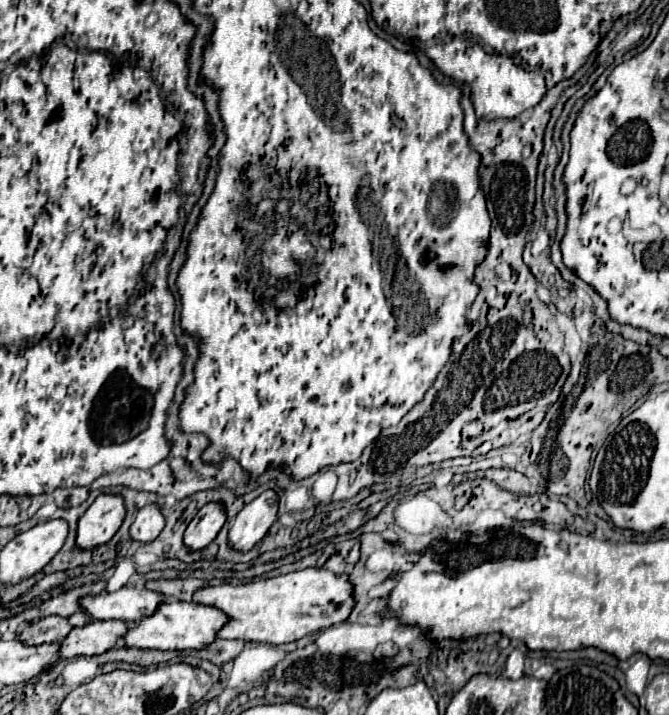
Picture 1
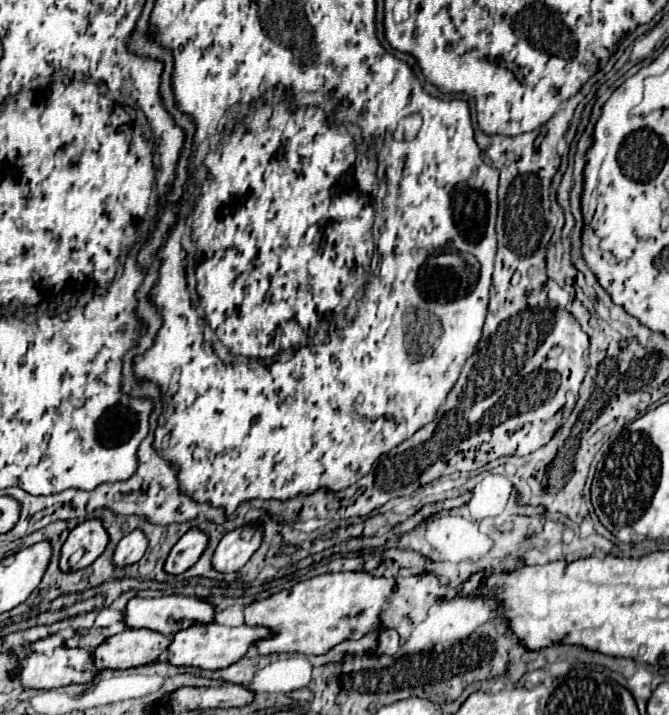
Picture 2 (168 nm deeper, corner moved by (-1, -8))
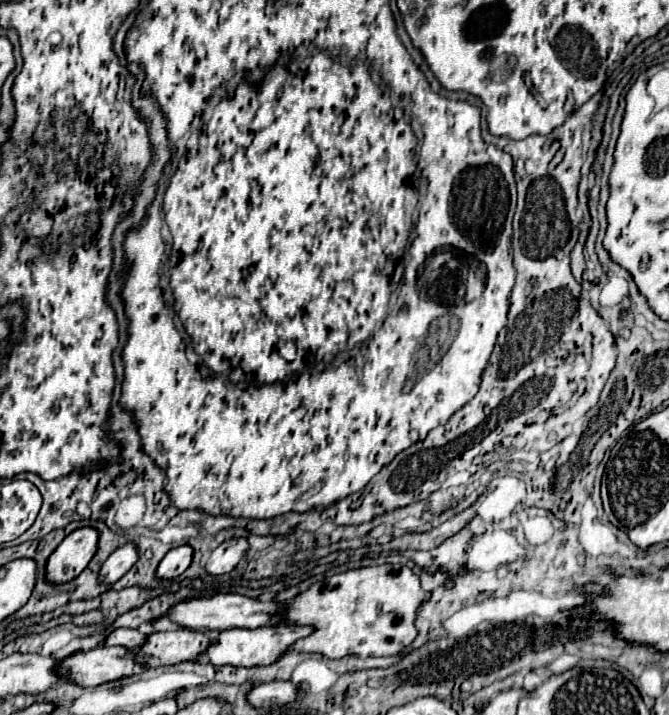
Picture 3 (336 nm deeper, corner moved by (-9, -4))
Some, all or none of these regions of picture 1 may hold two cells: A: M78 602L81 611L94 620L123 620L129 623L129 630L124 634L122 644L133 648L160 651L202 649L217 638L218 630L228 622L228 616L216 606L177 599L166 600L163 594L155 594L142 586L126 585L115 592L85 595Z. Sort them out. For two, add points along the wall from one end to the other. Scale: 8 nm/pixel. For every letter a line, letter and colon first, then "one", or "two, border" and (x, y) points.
A: two, border (165, 600), (149, 615), (129, 623)

